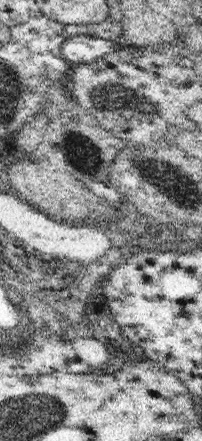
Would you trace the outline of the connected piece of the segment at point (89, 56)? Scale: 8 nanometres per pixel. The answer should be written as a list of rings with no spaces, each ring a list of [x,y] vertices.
[[[82,33],[69,35],[63,43],[60,43],[62,56],[72,65],[97,59],[105,52],[109,52],[109,48],[111,48],[109,39]]]

